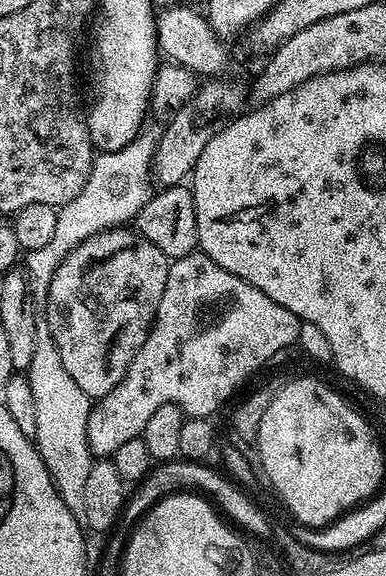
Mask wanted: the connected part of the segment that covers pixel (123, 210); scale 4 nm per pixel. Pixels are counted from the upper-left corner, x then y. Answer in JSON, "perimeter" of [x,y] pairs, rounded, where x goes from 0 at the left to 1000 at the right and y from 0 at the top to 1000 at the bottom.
{"perimeter":[[[365,229],[313,260],[275,260],[241,273],[233,306],[212,333],[202,333],[192,347],[148,363],[150,384],[140,387],[140,417],[130,417],[130,424],[117,424],[109,431],[70,436],[60,450],[57,462],[73,477],[75,505],[96,519],[122,517],[140,472],[161,458],[166,446],[192,431],[202,431],[212,417],[267,399],[298,399],[339,387],[368,354],[394,345],[394,273],[404,262],[404,243],[402,231]]]}

